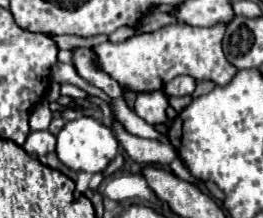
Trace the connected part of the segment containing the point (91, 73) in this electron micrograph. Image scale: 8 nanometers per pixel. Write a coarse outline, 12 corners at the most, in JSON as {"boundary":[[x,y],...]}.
{"boundary":[[73,48],[77,74],[111,98],[121,86],[99,68],[93,48]]}

